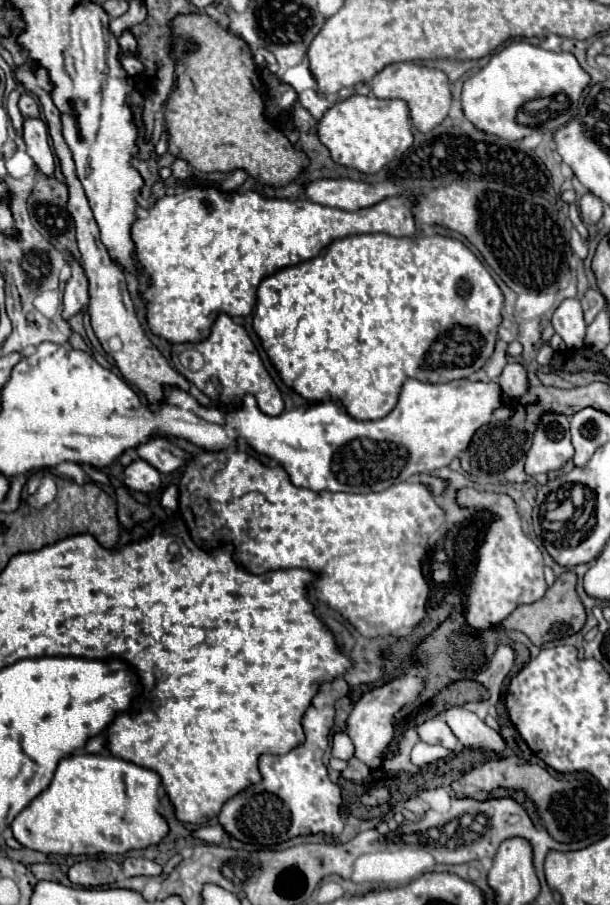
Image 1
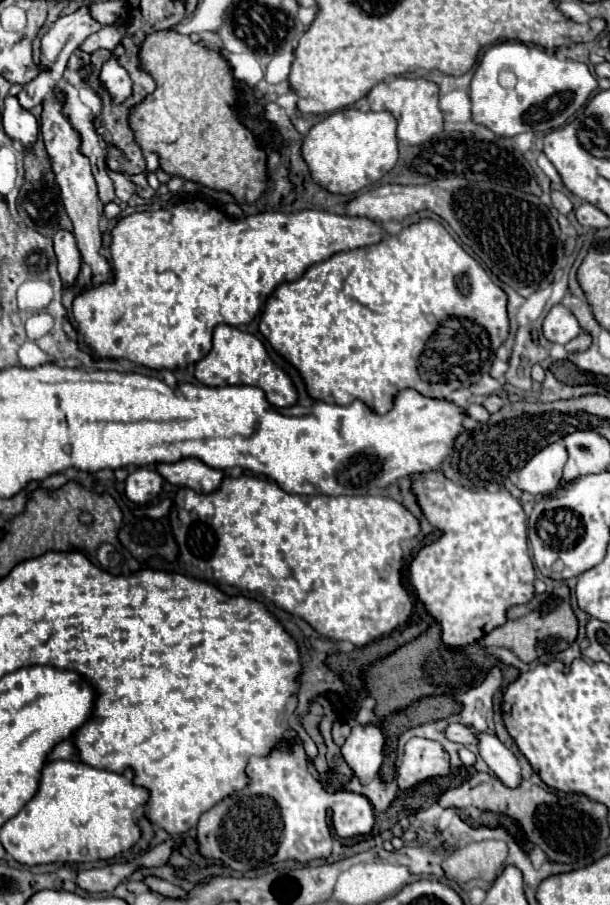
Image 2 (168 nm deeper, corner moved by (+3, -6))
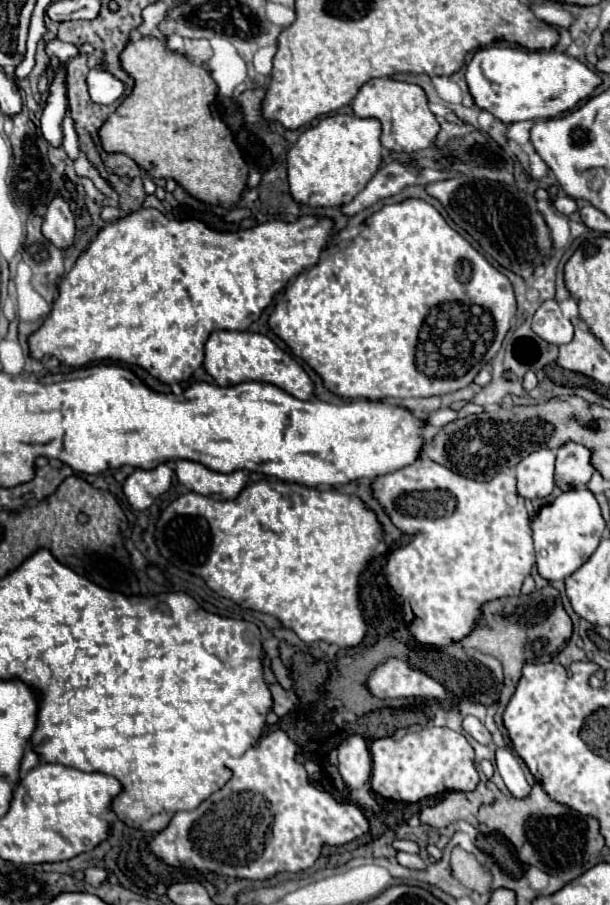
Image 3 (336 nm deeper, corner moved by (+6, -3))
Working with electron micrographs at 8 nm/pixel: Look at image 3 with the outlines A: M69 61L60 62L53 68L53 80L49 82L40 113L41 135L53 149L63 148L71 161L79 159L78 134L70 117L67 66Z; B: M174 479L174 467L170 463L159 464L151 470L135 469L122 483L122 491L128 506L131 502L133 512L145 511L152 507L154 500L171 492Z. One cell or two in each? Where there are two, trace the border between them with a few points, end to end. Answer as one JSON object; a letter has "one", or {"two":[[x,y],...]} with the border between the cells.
{"A":{"two":[[68,110],[63,119],[62,146]]},"B":"one"}

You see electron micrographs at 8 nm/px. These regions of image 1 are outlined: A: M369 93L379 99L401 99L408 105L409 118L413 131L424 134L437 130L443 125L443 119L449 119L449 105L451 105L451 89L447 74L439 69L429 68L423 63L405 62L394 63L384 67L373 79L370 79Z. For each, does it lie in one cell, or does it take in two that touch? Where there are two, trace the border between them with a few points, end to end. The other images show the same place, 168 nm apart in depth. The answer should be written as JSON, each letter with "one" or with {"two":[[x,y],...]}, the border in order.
{"A":"one"}

